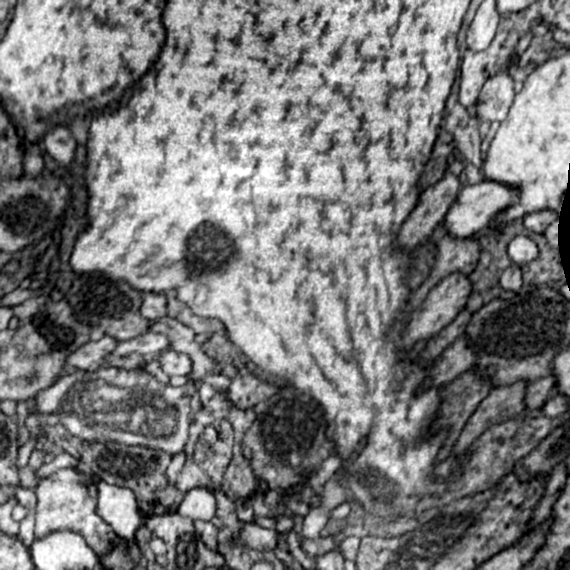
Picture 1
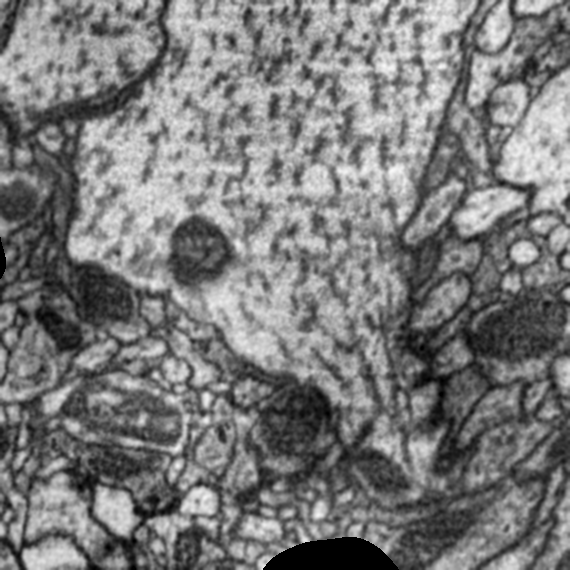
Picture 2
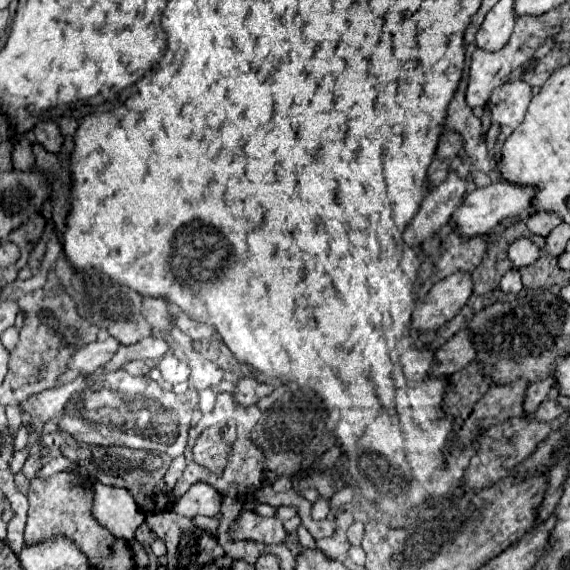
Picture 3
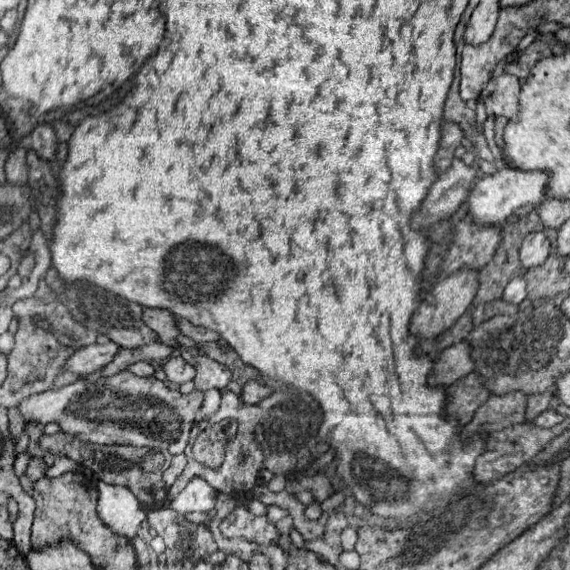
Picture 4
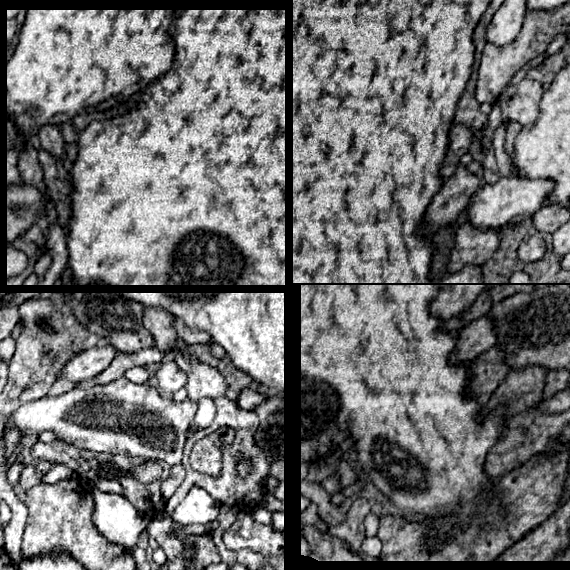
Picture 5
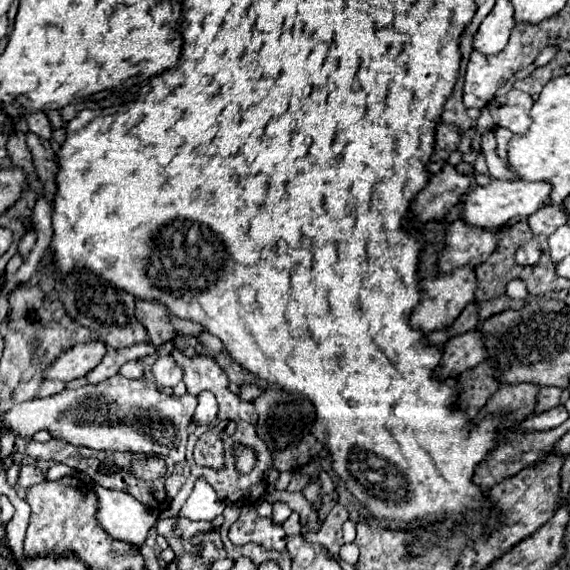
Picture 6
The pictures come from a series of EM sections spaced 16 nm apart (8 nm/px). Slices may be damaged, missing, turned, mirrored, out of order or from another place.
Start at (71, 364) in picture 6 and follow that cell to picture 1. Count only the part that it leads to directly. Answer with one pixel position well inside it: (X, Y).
(85, 359)

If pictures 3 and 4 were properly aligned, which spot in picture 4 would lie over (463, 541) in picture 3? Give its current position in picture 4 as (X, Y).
(473, 531)

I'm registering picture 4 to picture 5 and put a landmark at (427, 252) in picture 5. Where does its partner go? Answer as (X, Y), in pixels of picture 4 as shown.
(425, 244)

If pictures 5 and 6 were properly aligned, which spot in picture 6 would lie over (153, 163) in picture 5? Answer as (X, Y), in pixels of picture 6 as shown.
(144, 152)

